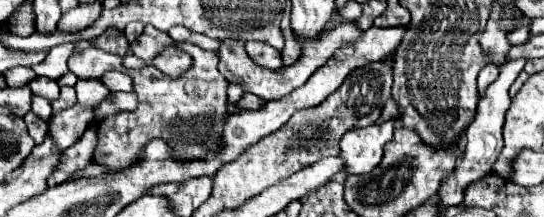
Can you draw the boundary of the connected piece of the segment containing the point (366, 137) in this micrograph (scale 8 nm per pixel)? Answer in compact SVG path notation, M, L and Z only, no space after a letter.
M396 118L384 124L370 124L358 130L350 130L340 140L340 156L348 174L368 174L382 160L382 148L394 134Z

